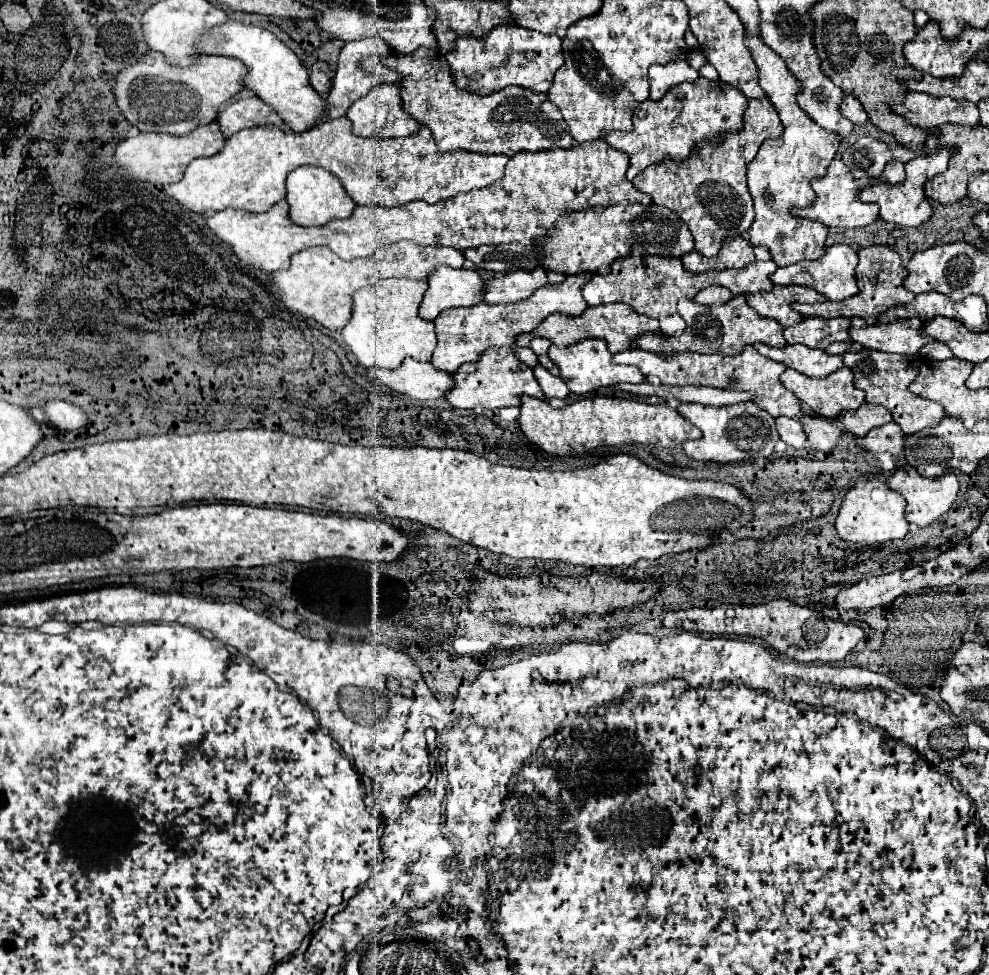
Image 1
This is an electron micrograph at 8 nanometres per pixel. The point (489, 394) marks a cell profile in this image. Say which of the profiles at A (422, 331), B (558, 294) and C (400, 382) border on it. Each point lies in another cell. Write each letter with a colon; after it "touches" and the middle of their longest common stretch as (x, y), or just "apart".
A: apart
B: touches (481, 355)
C: touches (452, 386)

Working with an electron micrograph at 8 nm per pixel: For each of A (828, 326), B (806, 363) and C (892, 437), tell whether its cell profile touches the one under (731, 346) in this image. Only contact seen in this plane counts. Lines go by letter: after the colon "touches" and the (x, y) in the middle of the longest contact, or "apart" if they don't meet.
A: touches (784, 337)
B: touches (770, 345)
C: apart

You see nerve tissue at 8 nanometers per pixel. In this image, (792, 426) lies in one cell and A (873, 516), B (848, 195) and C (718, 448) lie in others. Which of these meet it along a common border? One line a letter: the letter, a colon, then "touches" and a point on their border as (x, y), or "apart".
A: apart
B: apart
C: touches (776, 428)

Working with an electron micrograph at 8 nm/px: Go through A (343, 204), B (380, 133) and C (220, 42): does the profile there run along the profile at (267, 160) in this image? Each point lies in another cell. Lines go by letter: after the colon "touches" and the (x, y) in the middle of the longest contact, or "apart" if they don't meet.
A: touches (324, 169)
B: touches (376, 138)
C: touches (303, 131)

